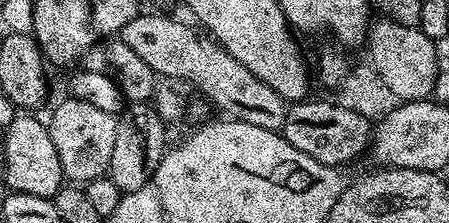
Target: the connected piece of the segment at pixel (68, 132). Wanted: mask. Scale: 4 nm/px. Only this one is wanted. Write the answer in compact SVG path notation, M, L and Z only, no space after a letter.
M65 99L65 102L50 117L47 117L47 124L51 143L55 143L59 163L70 182L94 181L108 174L117 130L117 117L114 114L99 111L99 107L91 103Z

